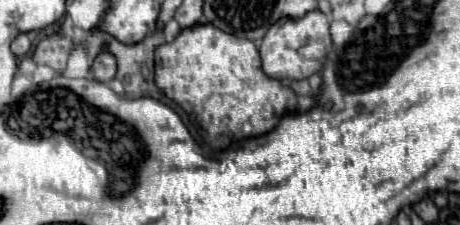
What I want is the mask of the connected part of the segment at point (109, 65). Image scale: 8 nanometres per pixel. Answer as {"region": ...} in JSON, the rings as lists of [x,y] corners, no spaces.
{"region":[[[98,54],[92,64],[92,74],[98,82],[110,82],[116,74],[116,60],[112,54]]]}

